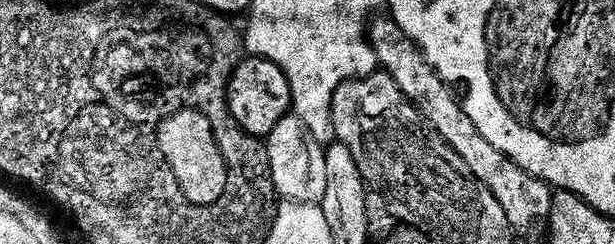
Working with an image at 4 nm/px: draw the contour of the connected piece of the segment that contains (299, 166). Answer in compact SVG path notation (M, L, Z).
M294 113L288 115L280 121L277 129L273 129L271 135L266 136L265 143L265 161L279 171L275 188L279 190L280 196L292 204L322 204L329 176L327 159L323 156L325 147L313 139L301 120Z

